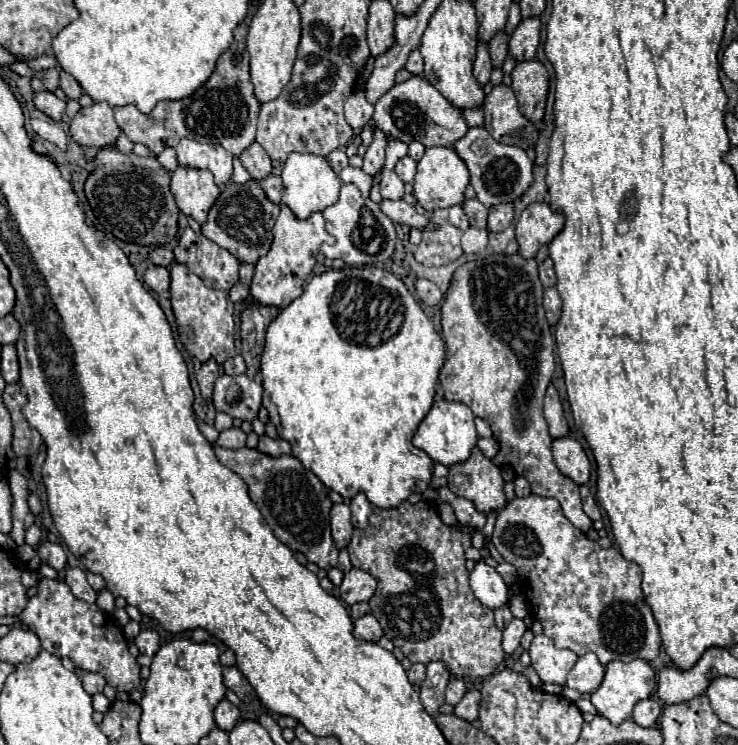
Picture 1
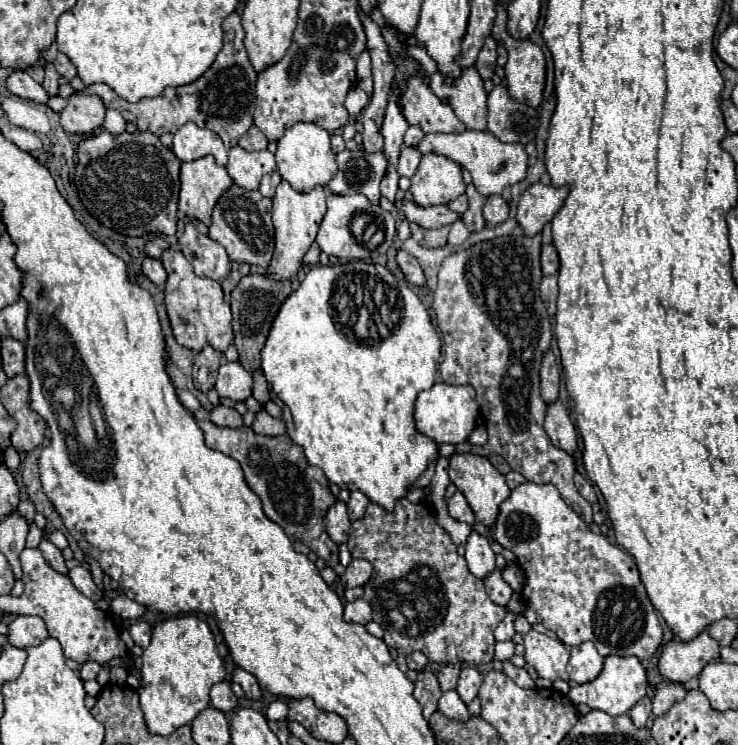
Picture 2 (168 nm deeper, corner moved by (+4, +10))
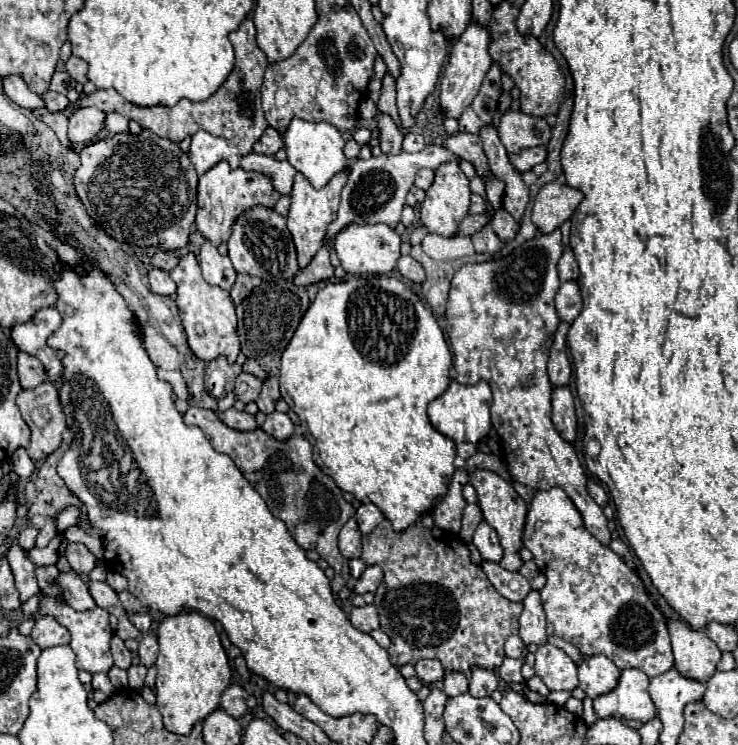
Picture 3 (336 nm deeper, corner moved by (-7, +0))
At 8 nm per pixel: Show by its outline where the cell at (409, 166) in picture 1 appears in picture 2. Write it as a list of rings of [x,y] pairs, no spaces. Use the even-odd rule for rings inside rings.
[[[404,146],[402,152],[400,152],[400,160],[398,160],[398,174],[400,176],[406,176],[406,178],[412,178],[414,172],[418,170],[418,164],[420,164],[420,152],[414,150],[412,146]]]

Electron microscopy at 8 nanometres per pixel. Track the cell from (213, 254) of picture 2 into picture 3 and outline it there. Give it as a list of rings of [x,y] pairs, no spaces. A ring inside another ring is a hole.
[[[205,240],[197,260],[199,260],[199,266],[201,266],[203,278],[211,286],[231,290],[231,286],[235,284],[235,270],[233,270],[233,264],[231,264],[229,256],[221,256],[217,252],[217,248],[209,240]]]

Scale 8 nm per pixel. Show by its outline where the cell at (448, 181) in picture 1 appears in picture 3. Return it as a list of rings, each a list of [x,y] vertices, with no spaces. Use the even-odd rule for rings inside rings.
[[[447,162],[447,166],[439,166],[435,170],[435,180],[433,180],[431,188],[427,190],[425,200],[421,202],[419,218],[429,232],[451,238],[457,234],[457,224],[467,216],[469,198],[471,198],[471,188],[469,188],[467,176],[463,174],[463,170],[459,168],[457,162]]]

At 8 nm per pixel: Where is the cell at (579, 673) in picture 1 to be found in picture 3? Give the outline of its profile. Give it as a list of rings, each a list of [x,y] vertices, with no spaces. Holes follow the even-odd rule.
[[[597,654],[579,664],[579,686],[589,698],[597,698],[617,686],[619,674],[621,670],[605,654]]]

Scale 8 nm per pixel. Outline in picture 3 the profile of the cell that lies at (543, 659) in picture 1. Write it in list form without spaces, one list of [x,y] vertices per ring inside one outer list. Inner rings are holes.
[[[541,644],[535,654],[535,674],[545,682],[549,690],[575,690],[577,664],[557,646]]]

